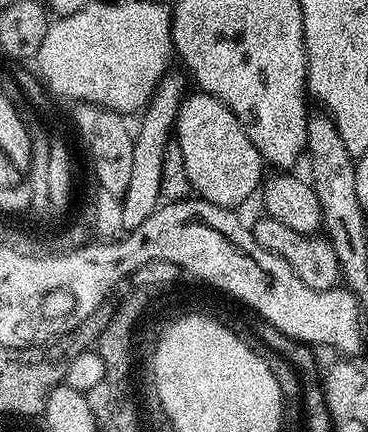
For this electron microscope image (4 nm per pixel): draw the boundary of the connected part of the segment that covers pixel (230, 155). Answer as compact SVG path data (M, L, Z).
M193 91L185 97L178 111L175 140L183 147L183 163L187 163L187 179L191 179L193 193L202 201L209 201L224 209L236 210L249 196L258 192L263 181L263 162L255 143L247 139L239 119L219 99L210 93Z

